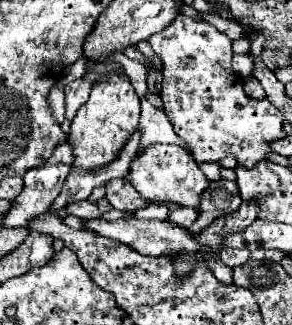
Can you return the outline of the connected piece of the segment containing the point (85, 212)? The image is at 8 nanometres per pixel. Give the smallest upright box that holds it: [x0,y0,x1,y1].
[68,200,102,218]

